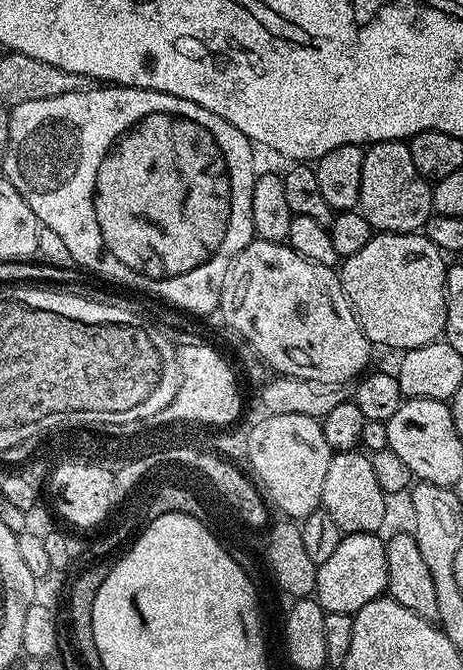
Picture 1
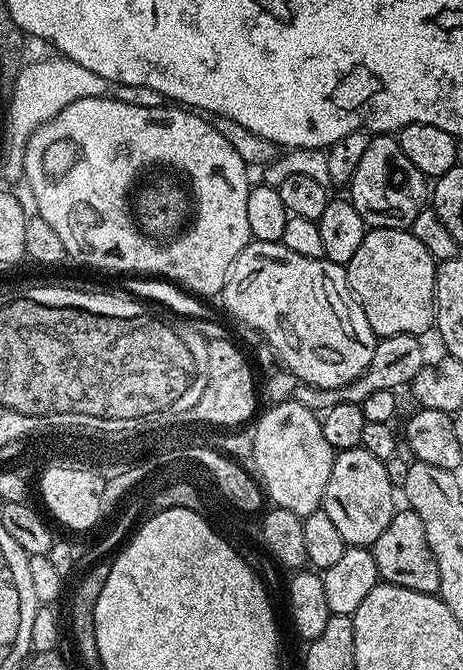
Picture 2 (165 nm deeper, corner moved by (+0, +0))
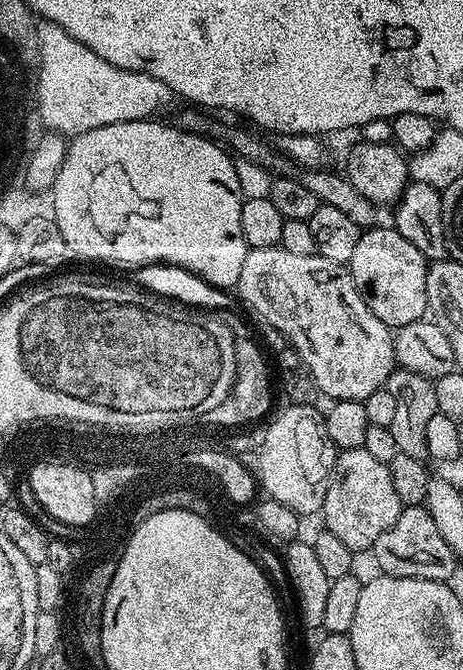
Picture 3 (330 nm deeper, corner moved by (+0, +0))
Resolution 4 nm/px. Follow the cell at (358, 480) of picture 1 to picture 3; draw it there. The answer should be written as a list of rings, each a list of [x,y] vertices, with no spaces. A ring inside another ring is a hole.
[[[364,447],[346,448],[337,455],[322,509],[323,527],[327,532],[346,542],[353,553],[360,554],[363,548],[364,551],[371,549],[372,544],[378,542],[378,534],[390,530],[390,526],[398,522],[401,507],[387,464],[366,454]]]

